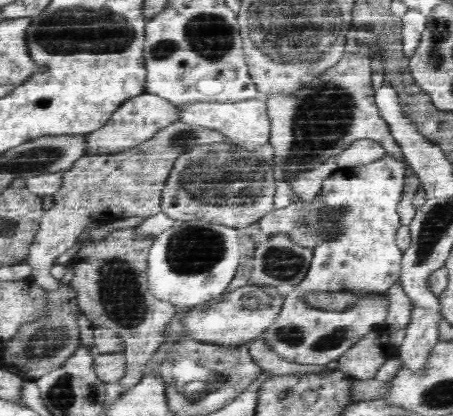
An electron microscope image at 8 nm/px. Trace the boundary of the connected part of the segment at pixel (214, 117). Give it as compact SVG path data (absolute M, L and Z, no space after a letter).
M261 99L244 100L240 102L196 103L183 108L182 122L196 124L208 128L222 130L234 140L250 140L252 144L268 144L271 134L271 123L266 112L266 104Z

